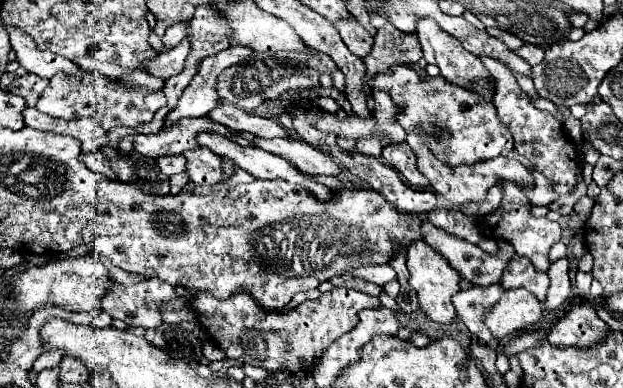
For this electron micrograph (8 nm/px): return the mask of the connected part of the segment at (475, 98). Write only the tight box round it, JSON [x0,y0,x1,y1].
[368,67,514,165]

